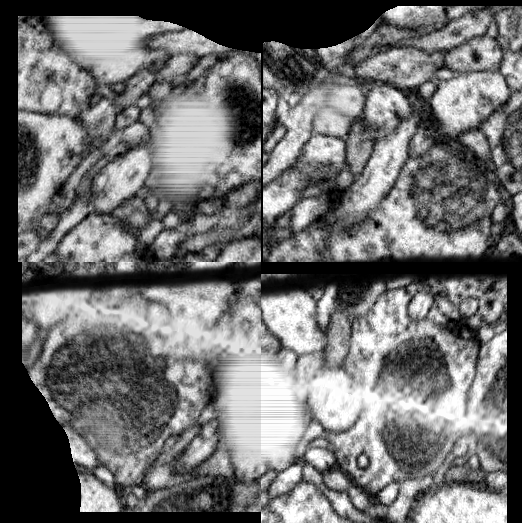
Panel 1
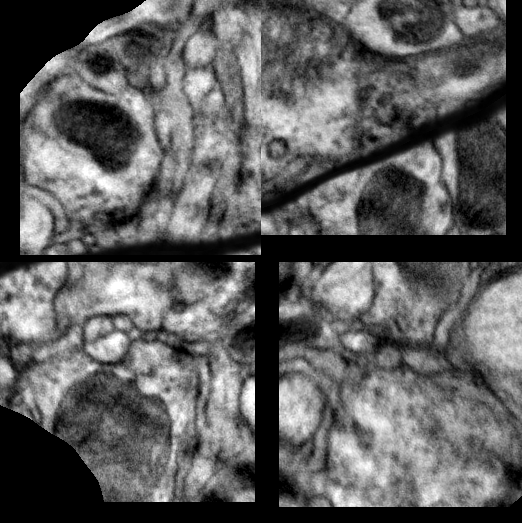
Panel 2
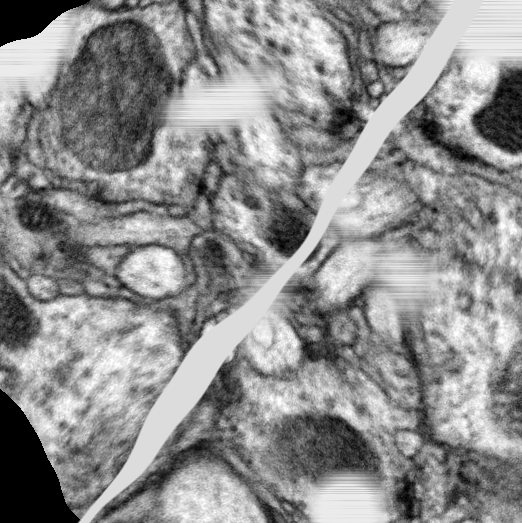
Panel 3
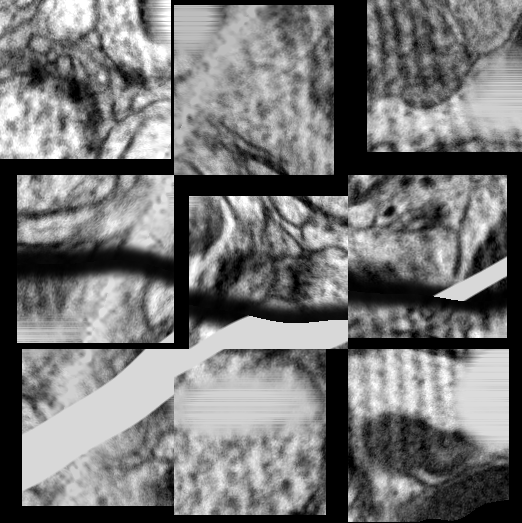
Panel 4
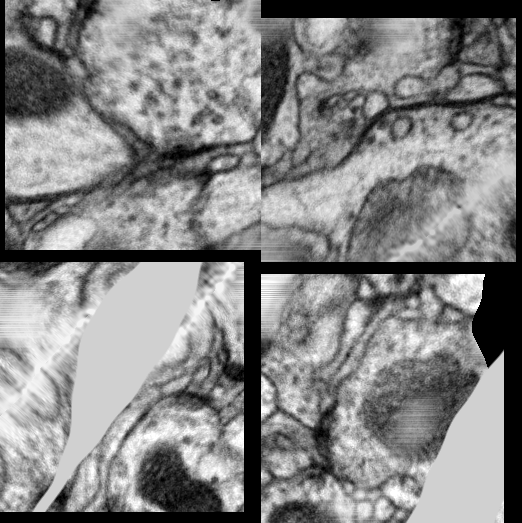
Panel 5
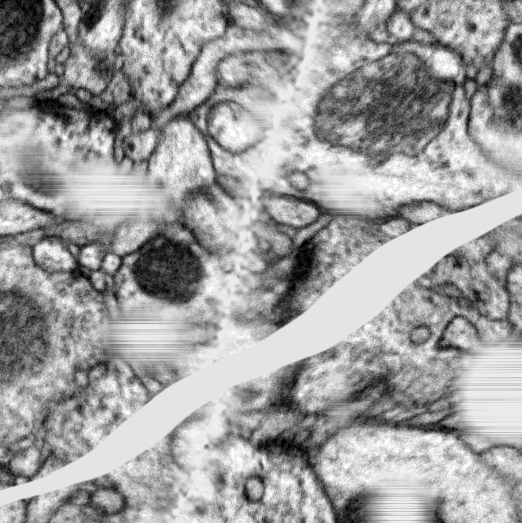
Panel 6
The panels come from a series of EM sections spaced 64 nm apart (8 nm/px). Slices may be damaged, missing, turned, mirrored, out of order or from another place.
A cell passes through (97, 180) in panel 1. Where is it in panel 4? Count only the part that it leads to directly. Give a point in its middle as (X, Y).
(70, 9)

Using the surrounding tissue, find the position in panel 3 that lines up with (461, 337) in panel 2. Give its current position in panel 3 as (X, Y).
(211, 467)

